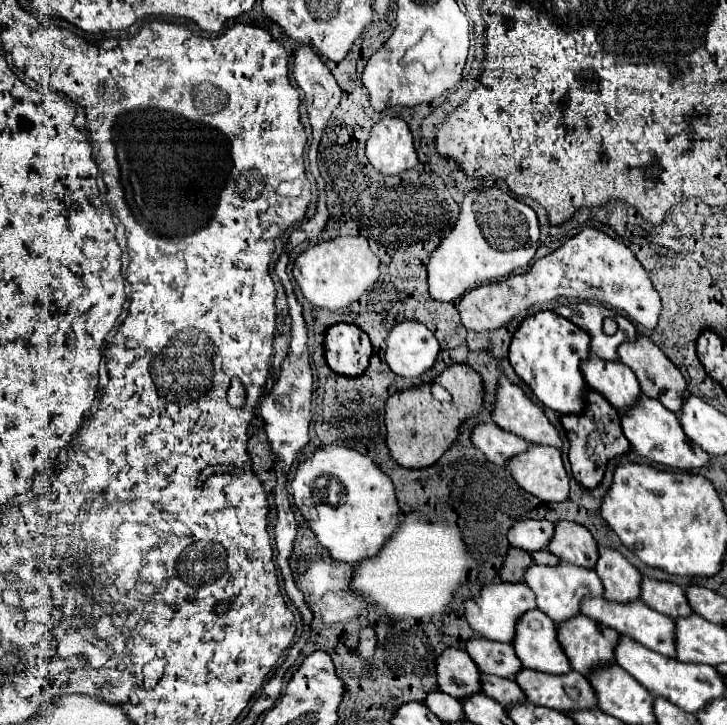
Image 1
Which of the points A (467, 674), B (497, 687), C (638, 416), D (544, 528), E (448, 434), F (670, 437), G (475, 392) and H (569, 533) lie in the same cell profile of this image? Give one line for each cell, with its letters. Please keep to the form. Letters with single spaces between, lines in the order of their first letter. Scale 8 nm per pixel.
A
B
C F
D
E G
H

